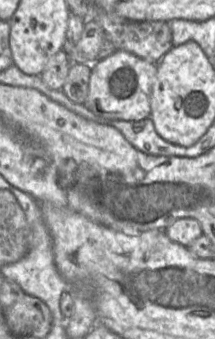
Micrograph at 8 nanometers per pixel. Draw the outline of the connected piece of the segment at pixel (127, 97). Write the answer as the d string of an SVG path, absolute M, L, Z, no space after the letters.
M117 50L91 65L89 90L84 103L90 111L110 120L140 121L150 117L151 91L157 63L148 62L124 50Z

